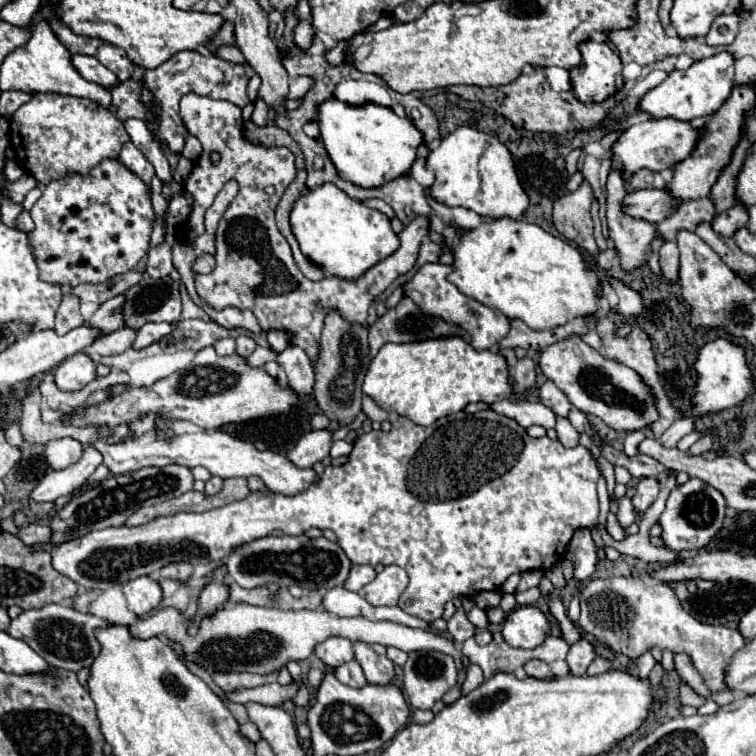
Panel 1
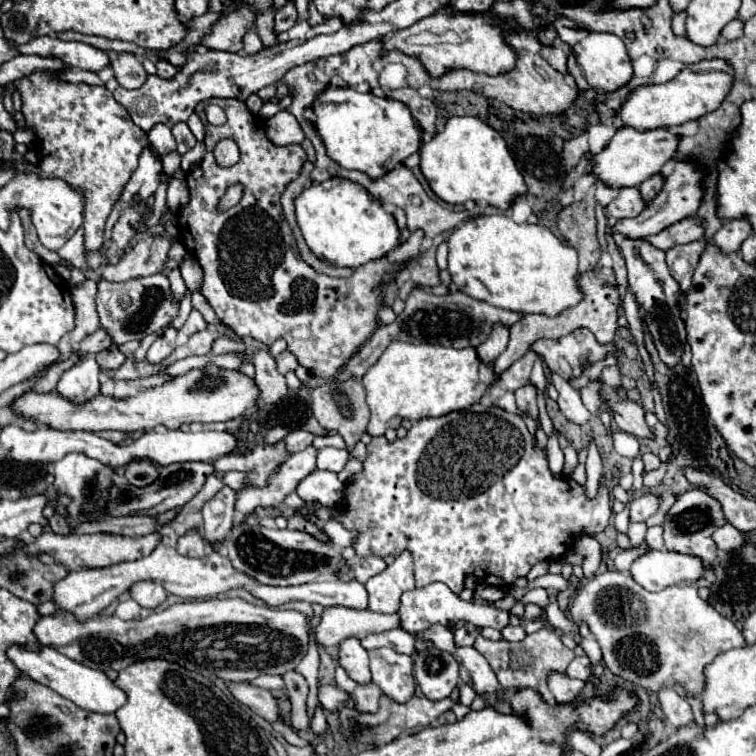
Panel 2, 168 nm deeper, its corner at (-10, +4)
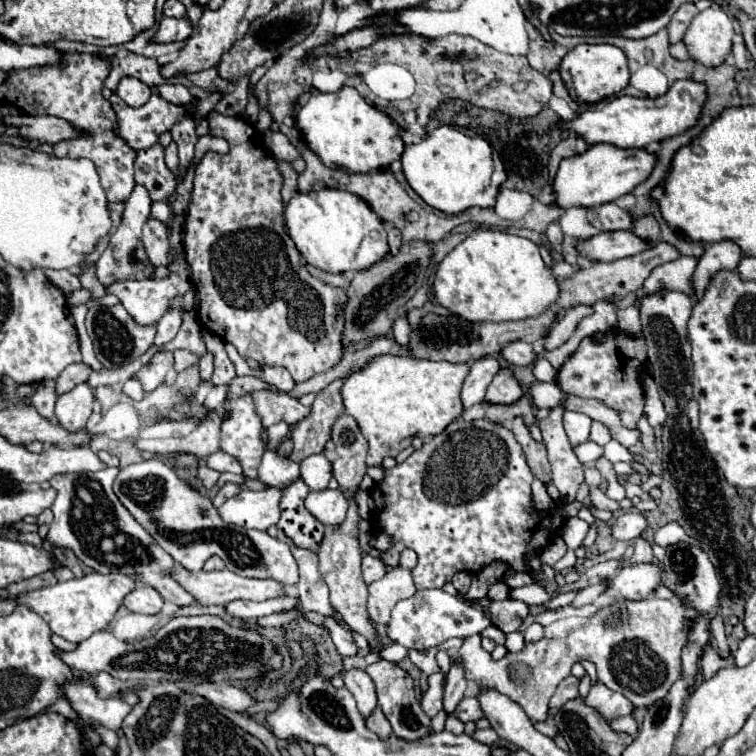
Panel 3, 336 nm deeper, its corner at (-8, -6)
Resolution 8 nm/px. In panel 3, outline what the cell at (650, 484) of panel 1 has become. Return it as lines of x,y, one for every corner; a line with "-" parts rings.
628,511
622,513
614,525
612,525
612,537
616,541
624,541
624,543
632,543
636,537
642,535
642,531
646,529
646,519
642,513
638,511

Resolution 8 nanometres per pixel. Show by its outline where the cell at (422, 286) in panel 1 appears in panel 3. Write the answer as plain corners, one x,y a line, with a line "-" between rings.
484,357
484,359
478,359
472,363
470,373
462,387
462,397
460,397
464,411
470,409
472,405
484,401
486,389
498,371
500,371
498,359
492,359
492,357

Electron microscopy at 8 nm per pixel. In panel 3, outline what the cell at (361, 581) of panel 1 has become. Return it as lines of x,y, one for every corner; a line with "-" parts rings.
364,555
362,559
362,573
364,573
364,581
370,585
372,581
378,581
384,577
386,573
386,565
382,559
376,559
372,555

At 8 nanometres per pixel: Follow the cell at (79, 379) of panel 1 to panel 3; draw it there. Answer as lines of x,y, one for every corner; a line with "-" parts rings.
80,383
72,391
60,395
56,399
56,419
60,427
70,433
82,431
88,417
92,415
92,403
94,391
86,383

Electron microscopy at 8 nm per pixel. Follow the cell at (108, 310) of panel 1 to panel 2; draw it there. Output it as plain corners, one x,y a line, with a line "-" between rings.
98,329
94,331
90,337
86,337
82,343
80,343
80,357
88,357
92,353
100,353
104,349
110,349
112,347
112,341
110,341
110,335
106,333
106,329

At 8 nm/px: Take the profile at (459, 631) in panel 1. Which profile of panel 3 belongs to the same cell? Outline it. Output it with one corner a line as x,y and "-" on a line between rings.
456,661
450,667
446,687
444,687
444,711
446,711
446,715
450,715
458,707
460,699
464,697
464,691
466,691
464,669
462,669
462,663

